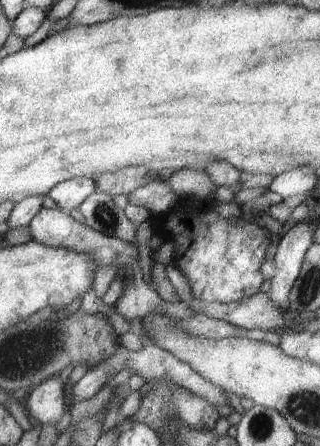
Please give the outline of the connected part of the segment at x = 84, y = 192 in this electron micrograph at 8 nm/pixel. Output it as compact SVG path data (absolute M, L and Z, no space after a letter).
M81 176L80 178L71 178L65 180L65 182L59 182L59 184L53 186L49 196L63 211L70 213L97 190L94 177Z

